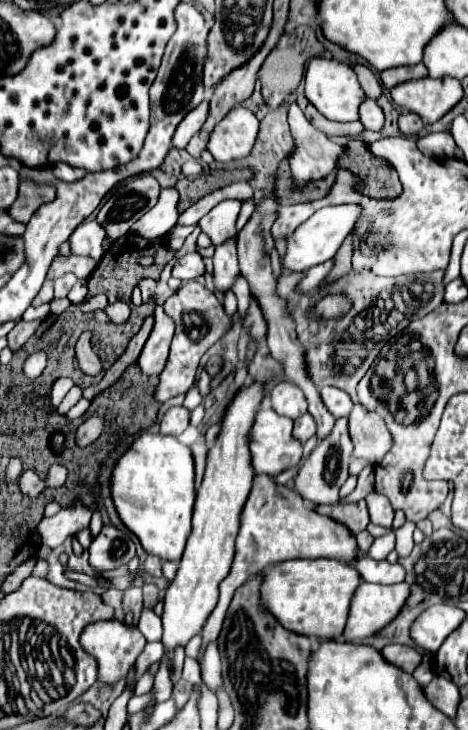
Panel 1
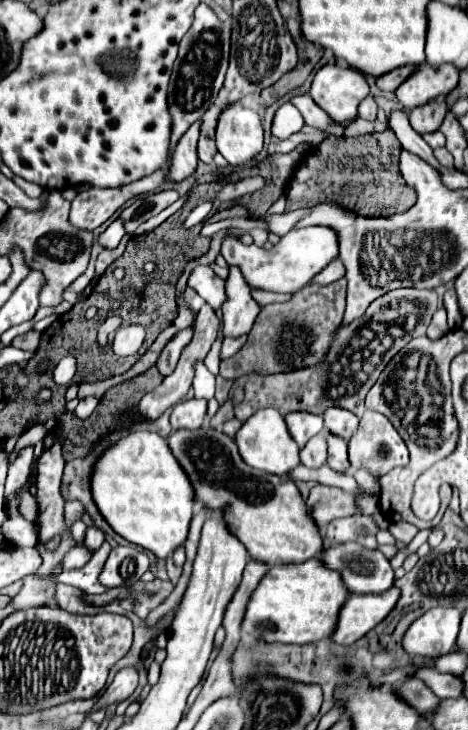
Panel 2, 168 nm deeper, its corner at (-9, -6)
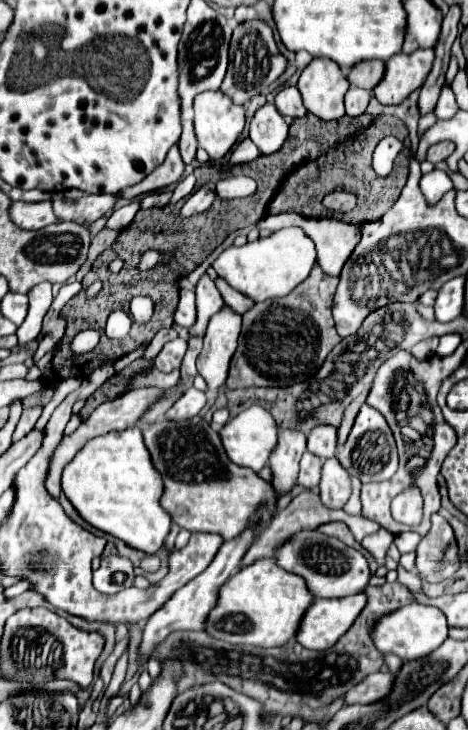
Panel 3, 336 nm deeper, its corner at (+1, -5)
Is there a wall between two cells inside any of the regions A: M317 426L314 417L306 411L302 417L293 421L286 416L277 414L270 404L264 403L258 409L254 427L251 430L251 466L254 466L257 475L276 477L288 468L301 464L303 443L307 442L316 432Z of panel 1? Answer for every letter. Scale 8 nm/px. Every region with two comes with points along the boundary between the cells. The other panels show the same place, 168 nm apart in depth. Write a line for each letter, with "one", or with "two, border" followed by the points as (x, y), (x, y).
A: two, border (294, 421), (292, 424), (293, 435), (302, 443)

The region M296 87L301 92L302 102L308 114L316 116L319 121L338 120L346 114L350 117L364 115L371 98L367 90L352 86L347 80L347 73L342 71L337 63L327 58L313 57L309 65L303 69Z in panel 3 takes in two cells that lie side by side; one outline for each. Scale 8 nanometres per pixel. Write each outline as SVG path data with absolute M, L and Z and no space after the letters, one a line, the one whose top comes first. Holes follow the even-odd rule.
M314 58L303 69L296 87L308 114L330 122L346 115L345 94L351 84L347 73L327 58Z
M351 85L344 98L346 114L350 117L357 117L366 114L370 98L370 92Z

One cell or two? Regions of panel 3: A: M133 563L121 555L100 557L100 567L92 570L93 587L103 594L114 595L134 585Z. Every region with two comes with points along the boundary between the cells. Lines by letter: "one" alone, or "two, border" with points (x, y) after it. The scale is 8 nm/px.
A: one

